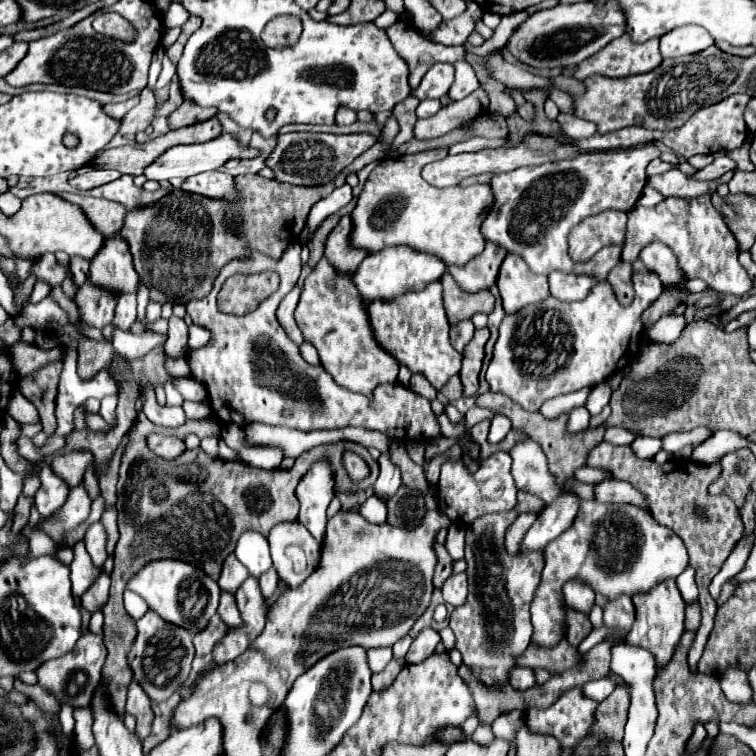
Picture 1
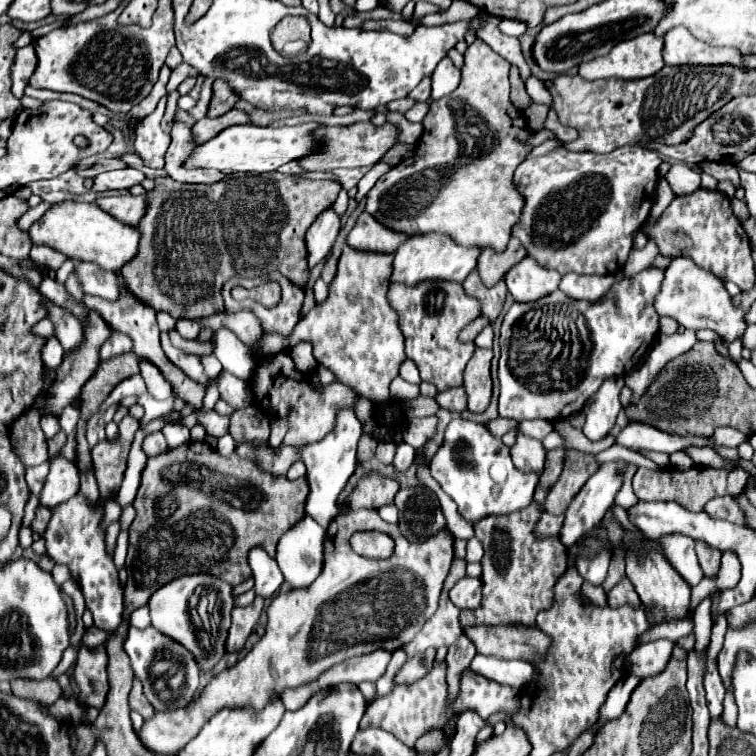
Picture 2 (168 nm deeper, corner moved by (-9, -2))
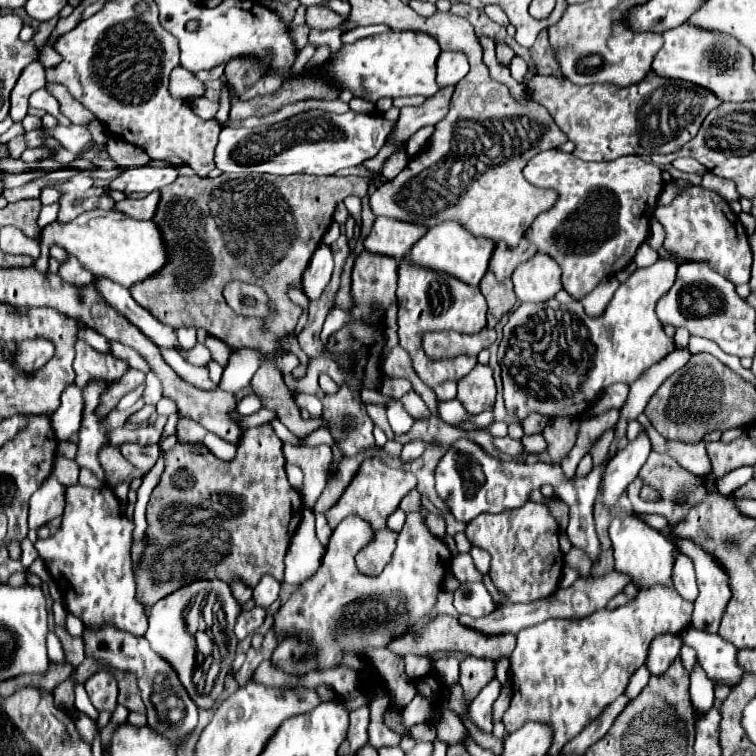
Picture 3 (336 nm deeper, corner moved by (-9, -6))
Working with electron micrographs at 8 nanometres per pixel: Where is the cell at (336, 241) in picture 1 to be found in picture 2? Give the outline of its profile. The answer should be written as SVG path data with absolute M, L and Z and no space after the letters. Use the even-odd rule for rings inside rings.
M361 213L355 227L347 235L347 245L367 253L391 255L397 251L397 245L401 245L401 241L405 239L405 235L379 225L369 213Z

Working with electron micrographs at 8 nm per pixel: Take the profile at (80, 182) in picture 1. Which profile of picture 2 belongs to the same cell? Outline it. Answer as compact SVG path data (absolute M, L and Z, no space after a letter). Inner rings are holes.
M119 169L119 171L107 171L93 179L93 191L103 193L109 189L129 189L137 183L141 183L145 175L137 169Z

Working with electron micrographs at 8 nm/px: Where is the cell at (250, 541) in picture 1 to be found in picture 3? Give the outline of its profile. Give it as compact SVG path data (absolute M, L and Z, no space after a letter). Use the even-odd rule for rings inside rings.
M263 577L263 579L259 581L259 585L253 589L253 599L255 599L255 603L267 609L267 607L277 599L277 595L279 595L279 585L281 585L281 583L275 581L273 577Z

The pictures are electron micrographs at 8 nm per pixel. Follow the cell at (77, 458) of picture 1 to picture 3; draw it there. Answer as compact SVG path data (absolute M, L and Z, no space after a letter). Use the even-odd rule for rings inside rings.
M49 477L49 481L45 481L45 485L37 489L37 493L33 493L33 497L29 499L29 527L31 529L43 527L45 523L49 523L51 519L63 513L63 507L65 507L63 491L65 487L55 477Z

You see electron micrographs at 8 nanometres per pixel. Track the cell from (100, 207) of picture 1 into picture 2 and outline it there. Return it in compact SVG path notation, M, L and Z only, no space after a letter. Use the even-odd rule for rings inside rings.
M125 195L125 197L99 197L95 203L115 219L123 221L125 225L137 225L137 221L145 213L145 195Z

